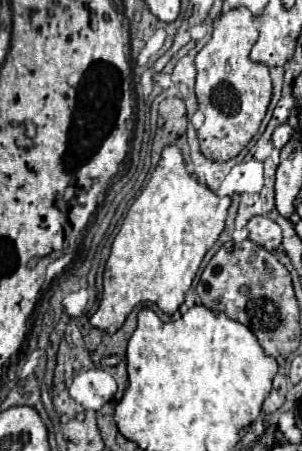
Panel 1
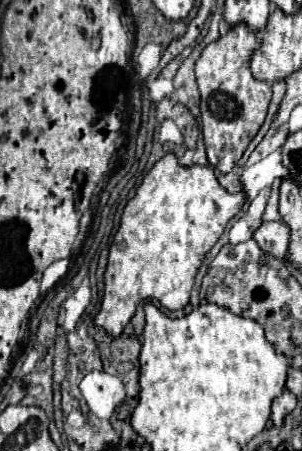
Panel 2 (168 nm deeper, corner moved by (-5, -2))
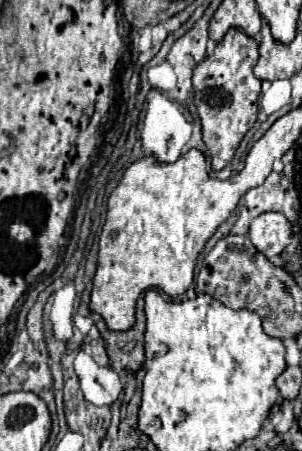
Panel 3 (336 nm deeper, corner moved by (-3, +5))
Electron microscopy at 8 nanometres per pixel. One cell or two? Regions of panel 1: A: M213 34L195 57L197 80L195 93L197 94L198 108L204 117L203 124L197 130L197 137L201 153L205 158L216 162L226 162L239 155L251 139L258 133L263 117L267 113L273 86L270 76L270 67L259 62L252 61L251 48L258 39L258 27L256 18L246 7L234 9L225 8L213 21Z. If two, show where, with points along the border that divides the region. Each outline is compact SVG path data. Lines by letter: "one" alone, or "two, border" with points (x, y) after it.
A: one

